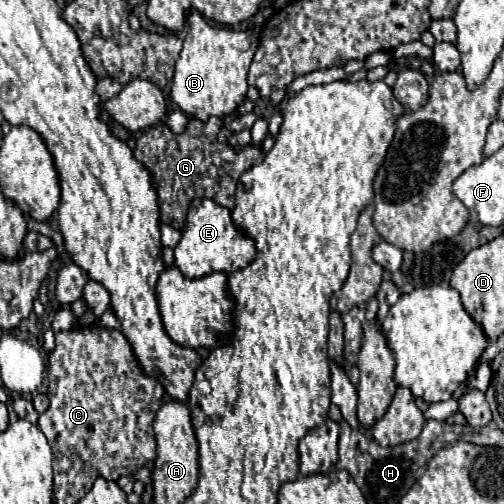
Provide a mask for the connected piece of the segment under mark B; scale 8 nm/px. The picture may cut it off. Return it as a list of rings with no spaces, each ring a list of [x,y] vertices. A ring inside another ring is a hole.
[[[200,12],[188,16],[188,36],[174,66],[170,98],[192,118],[206,122],[210,116],[232,114],[246,98],[248,68],[258,48],[258,34],[250,30],[230,30],[208,24]]]

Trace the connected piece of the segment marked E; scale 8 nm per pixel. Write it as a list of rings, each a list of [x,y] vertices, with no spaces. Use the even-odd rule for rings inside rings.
[[[194,198],[186,216],[182,240],[174,248],[176,266],[186,278],[202,278],[210,272],[236,272],[246,268],[256,256],[256,246],[250,236],[234,226],[230,210],[208,198]]]

